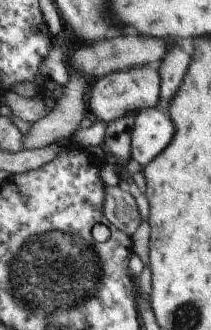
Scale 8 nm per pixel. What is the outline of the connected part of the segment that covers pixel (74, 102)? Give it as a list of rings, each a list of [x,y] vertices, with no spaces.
[[[69,66],[68,80],[62,85],[62,95],[45,116],[32,123],[26,136],[21,135],[21,149],[44,147],[68,140],[77,130],[79,121],[87,116],[83,109],[84,90],[85,79]]]

